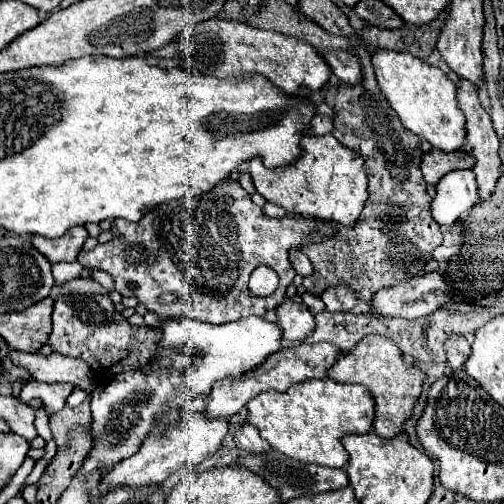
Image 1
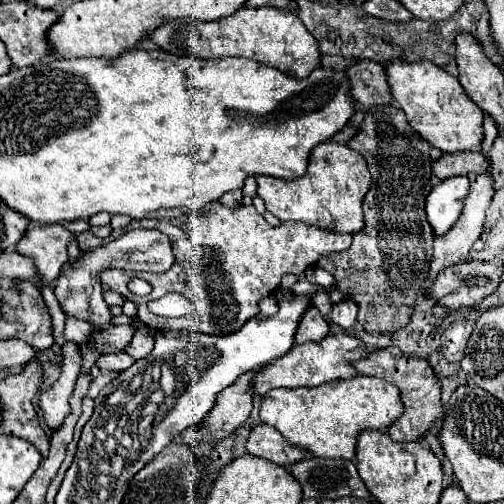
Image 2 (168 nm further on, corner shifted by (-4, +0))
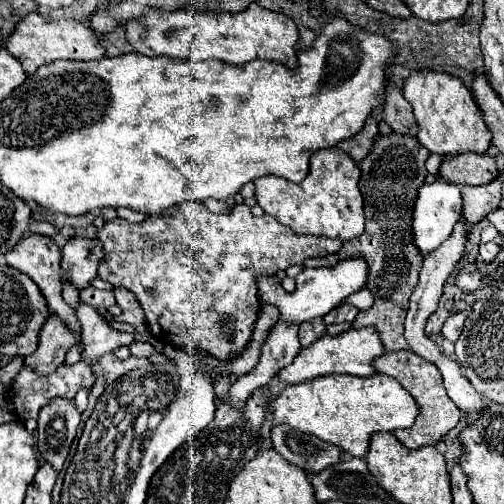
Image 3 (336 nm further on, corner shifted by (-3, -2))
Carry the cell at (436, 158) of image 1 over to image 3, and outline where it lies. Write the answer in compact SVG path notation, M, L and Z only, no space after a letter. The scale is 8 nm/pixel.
M485 153L449 155L439 167L439 177L455 185L487 185L497 177L497 163Z

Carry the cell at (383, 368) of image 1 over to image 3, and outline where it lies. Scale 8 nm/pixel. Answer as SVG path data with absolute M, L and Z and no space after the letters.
M395 351L395 353L383 353L381 357L377 357L373 361L373 367L375 367L377 373L385 373L385 375L397 379L399 383L403 383L403 387L411 393L411 397L419 405L419 415L417 415L413 427L397 429L393 433L405 447L417 449L417 447L423 447L423 445L435 445L435 443L439 443L443 439L443 435L447 431L451 431L457 425L459 409L447 397L441 373L437 371L435 363L425 363L425 359L421 359L413 351Z

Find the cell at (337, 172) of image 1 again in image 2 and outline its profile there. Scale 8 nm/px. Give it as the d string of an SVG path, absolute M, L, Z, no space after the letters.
M334 141L320 143L312 149L308 173L304 177L286 181L268 175L258 175L258 197L264 199L266 209L280 221L302 221L334 233L358 233L364 227L362 199L370 189L370 173L366 161L348 145Z

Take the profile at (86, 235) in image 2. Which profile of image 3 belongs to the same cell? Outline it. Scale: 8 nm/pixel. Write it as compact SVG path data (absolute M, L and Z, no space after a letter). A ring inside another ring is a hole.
M201 202L188 203L185 205L178 205L173 207L173 213L163 213L163 215L153 215L153 217L147 217L145 221L138 224L130 224L123 219L113 219L109 223L105 223L101 229L97 229L97 241L103 243L105 247L105 255L107 259L99 265L99 277L103 281L109 281L113 287L125 287L129 289L137 301L141 303L143 311L145 311L145 319L147 319L147 325L151 329L151 333L161 341L161 343L173 343L177 347L185 347L185 349L203 349L211 355L217 355L217 357L229 357L229 355L237 355L237 351L241 351L251 333L253 333L253 325L257 321L257 313L259 313L259 297L257 297L257 279L263 275L263 273L268 273L268 275L275 275L278 271L285 271L289 269L291 265L301 265L303 267L303 261L309 259L309 257L325 257L329 253L337 253L341 249L341 241L337 239L329 239L329 237L315 237L315 235L297 235L295 231L289 231L289 227L283 227L281 223L277 223L277 219L273 219L271 215L261 215L261 217L255 217L251 213L251 209L247 205L237 205L231 213L227 215L217 215L217 213L211 213L205 205ZM145 289L153 289L155 295L153 297L147 297L145 295Z

